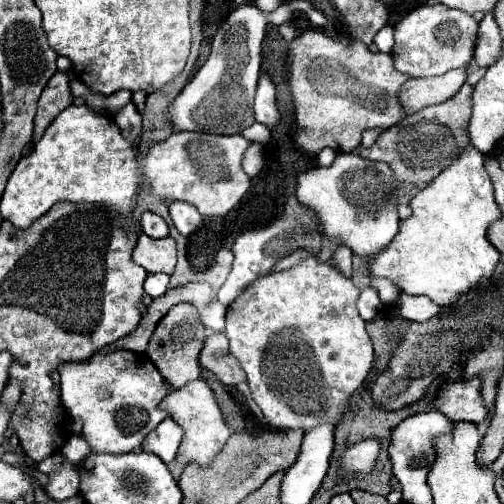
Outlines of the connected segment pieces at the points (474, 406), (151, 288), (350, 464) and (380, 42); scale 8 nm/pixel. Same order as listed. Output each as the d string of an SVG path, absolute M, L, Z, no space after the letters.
M479 377L445 383L439 389L437 399L431 401L431 409L443 413L451 421L471 421L475 425L485 423L485 419L489 417L489 409L485 407L481 395Z
M155 273L155 275L147 275L145 279L145 293L149 297L159 297L167 291L167 285L169 285L169 275L167 273Z
M363 439L361 443L349 447L339 463L345 471L353 473L369 473L377 461L379 455L379 439Z
M385 25L385 27L375 35L373 41L375 41L375 45L379 47L379 51L389 53L391 47L393 47L393 29L391 29L391 25Z

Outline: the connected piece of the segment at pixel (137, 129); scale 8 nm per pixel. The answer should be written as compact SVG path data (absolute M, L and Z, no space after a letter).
M129 103L127 107L123 107L117 115L115 115L115 123L119 125L119 129L123 131L125 139L137 143L139 137L141 137L141 115L137 113L135 105Z

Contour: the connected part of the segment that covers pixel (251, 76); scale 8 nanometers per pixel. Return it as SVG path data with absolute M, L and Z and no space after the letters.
M239 5L217 29L205 65L193 75L183 91L165 111L173 131L201 131L233 135L253 125L253 97L261 69L261 43L265 39L267 17L255 5Z

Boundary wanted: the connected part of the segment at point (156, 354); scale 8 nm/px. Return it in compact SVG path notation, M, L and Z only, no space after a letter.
M179 303L175 307L169 309L169 313L159 321L149 347L147 347L147 355L151 359L151 363L157 367L157 371L169 381L169 385L173 389L183 387L187 381L197 379L201 375L199 369L199 351L203 349L205 343L205 327L199 319L199 311L195 305L191 303Z

